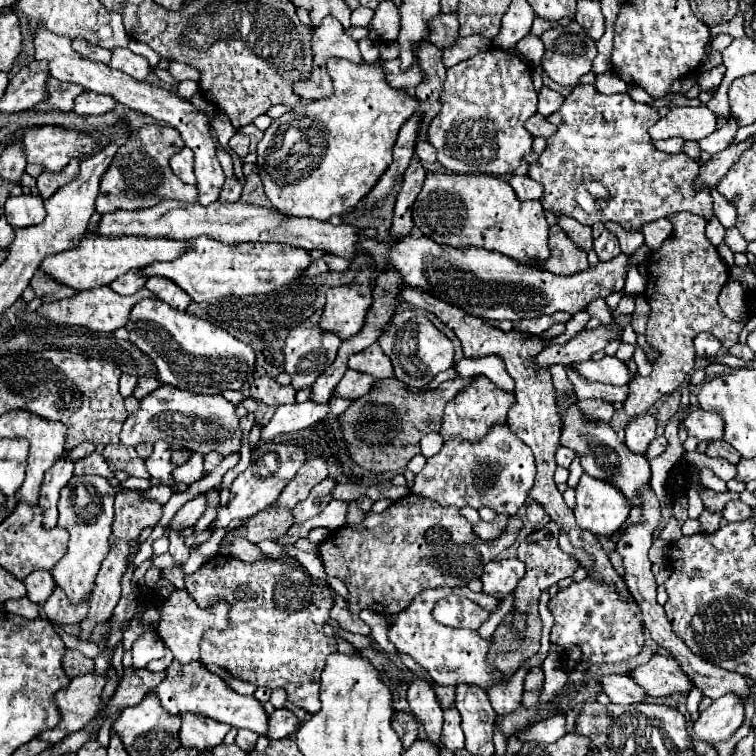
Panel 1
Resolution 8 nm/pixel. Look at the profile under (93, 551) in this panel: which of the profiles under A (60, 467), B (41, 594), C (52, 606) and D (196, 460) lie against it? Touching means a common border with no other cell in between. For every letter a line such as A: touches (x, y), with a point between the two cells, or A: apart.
A: touches (59, 498)
B: touches (52, 577)
C: touches (68, 597)
D: apart

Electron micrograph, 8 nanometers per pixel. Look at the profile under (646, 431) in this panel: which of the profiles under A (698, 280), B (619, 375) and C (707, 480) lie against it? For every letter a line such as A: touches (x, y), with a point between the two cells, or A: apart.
A: touches (639, 415)
B: apart
C: apart

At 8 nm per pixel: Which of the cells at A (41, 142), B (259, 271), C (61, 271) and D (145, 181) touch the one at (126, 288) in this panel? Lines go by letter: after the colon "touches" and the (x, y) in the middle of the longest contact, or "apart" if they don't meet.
A: apart
B: touches (142, 273)
C: touches (121, 276)
D: apart

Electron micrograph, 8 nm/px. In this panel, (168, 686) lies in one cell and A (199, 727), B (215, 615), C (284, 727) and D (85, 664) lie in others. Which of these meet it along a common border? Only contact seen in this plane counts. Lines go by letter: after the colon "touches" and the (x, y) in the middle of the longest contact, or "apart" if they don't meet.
A: touches (207, 716)
B: touches (186, 663)
C: touches (267, 724)
D: apart

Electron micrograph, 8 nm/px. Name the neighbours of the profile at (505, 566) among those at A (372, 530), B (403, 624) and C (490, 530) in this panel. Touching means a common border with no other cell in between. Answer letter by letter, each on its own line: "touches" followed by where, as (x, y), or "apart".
A: touches (485, 565)
B: touches (492, 595)
C: apart

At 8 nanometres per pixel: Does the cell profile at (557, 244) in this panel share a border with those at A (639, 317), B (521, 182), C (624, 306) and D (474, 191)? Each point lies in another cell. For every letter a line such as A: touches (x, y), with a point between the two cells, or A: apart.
A: apart
B: apart
C: apart
D: touches (547, 246)

